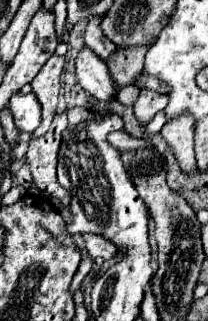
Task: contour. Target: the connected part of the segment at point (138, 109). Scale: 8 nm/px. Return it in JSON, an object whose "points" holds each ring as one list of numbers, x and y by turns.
{"points":[[146,88,141,89,140,96,138,96,136,104,134,104,136,120,138,120,140,124,148,124,156,113,164,110,167,104,168,97,166,94,158,93]]}

